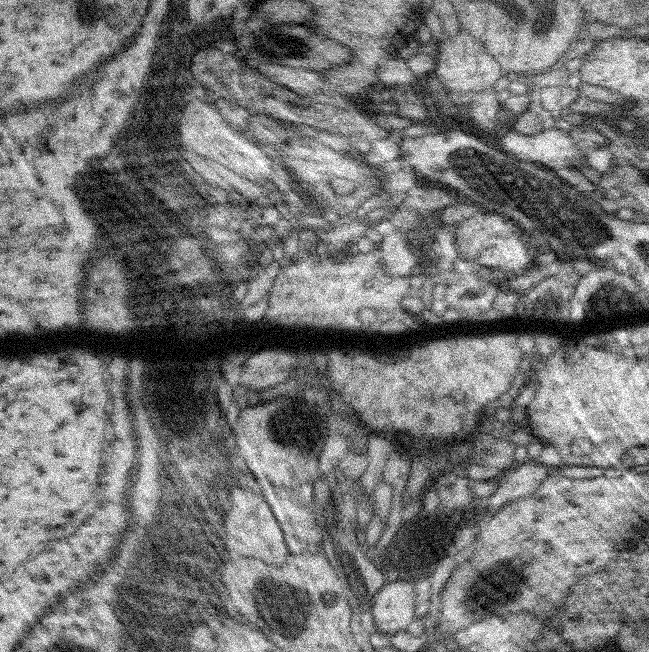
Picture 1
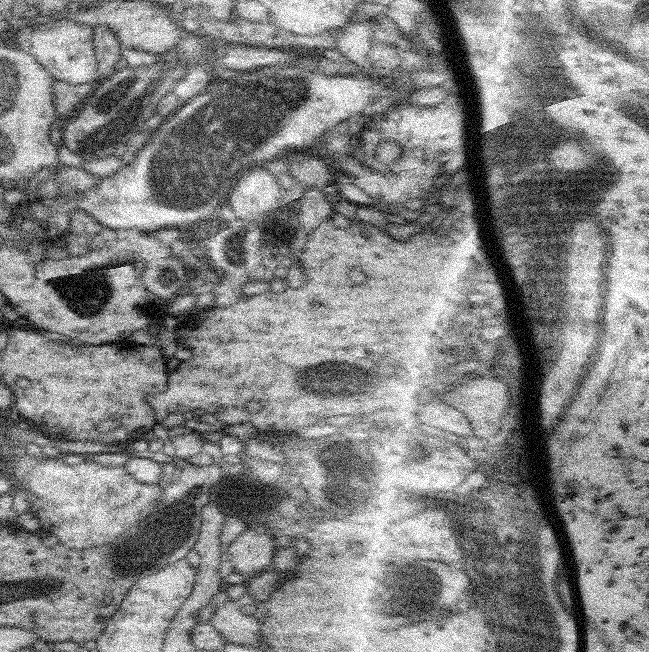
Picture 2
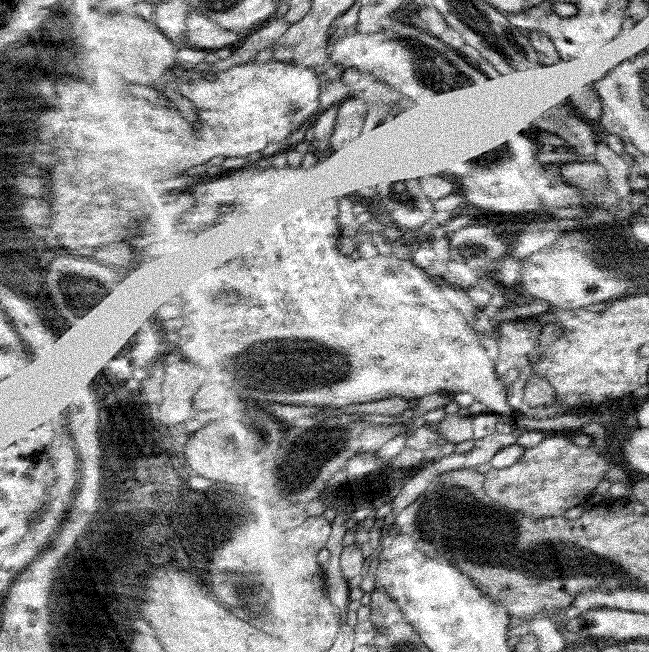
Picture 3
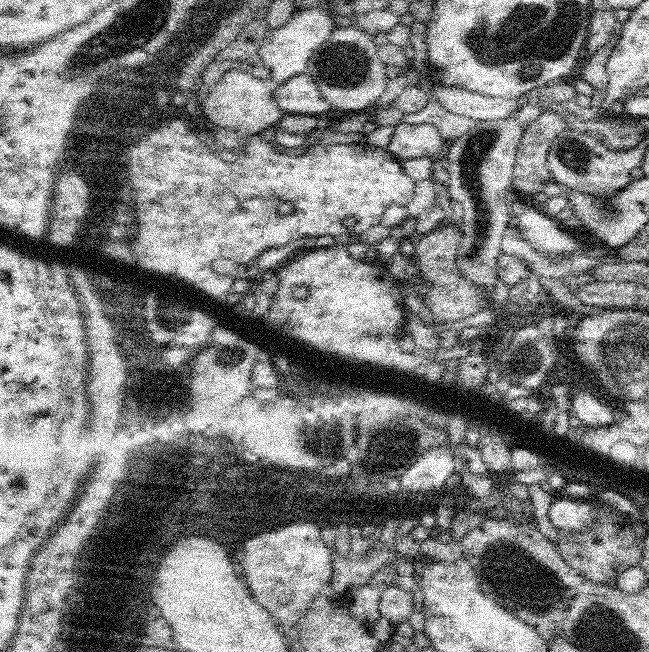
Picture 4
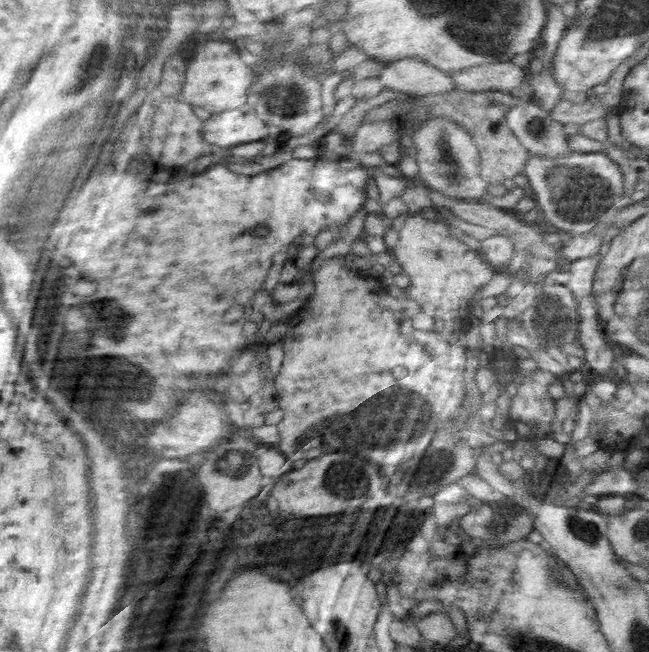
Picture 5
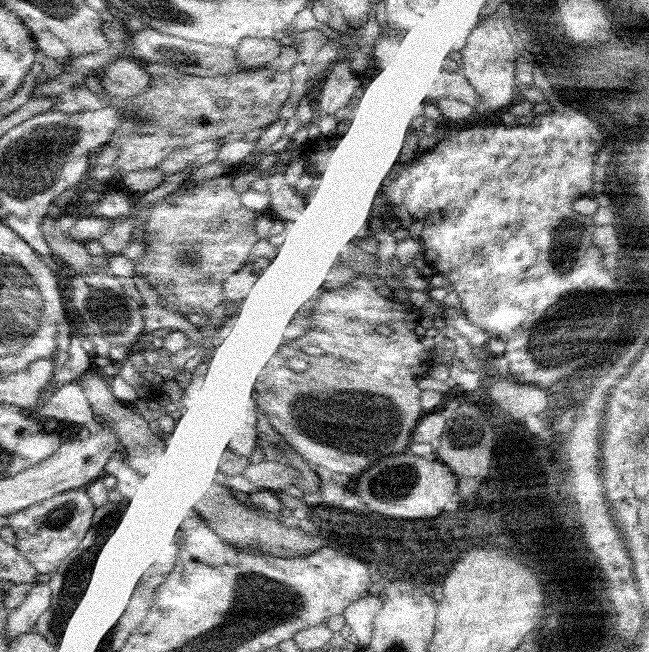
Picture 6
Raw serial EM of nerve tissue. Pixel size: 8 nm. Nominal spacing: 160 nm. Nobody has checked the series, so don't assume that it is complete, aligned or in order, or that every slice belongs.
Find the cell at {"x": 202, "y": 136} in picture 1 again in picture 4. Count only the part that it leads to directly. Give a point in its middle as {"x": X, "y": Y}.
{"x": 240, "y": 102}

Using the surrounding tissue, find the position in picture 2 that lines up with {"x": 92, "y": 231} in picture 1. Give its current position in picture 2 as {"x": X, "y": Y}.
{"x": 582, "y": 216}

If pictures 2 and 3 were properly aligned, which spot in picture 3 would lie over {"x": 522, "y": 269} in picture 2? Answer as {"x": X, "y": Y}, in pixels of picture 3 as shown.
{"x": 45, "y": 203}

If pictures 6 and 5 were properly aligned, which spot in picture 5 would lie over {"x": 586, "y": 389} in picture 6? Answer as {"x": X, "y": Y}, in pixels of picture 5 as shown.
{"x": 93, "y": 445}

